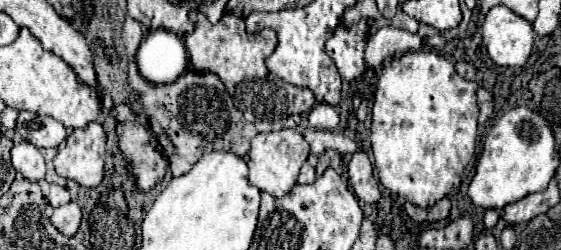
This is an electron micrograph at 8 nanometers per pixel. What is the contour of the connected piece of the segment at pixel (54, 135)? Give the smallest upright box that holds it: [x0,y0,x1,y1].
[16,112,66,148]

